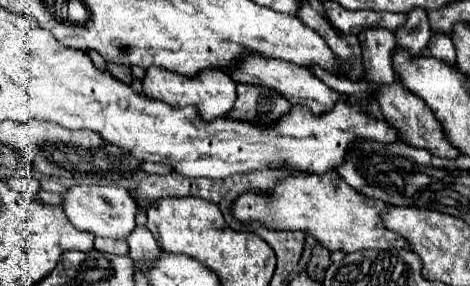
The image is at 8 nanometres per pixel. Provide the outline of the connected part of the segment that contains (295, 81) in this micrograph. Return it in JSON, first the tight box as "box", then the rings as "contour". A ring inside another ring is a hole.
{"box":[230,53,346,115],"contour":[[[252,53],[252,57],[244,57],[244,61],[240,61],[240,65],[236,65],[236,69],[232,69],[230,77],[236,83],[252,83],[252,85],[266,85],[274,91],[278,91],[280,95],[284,95],[292,105],[300,103],[304,107],[308,107],[312,113],[320,115],[328,109],[332,109],[332,105],[338,99],[346,99],[346,95],[340,95],[336,91],[332,91],[330,87],[326,87],[318,77],[314,77],[308,69],[304,67],[296,67],[296,65],[288,65],[288,61],[280,61],[280,59],[270,59],[270,57],[260,57],[260,53]]]}

